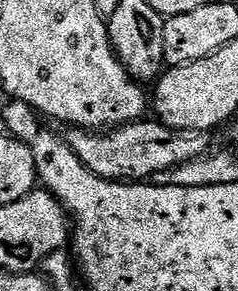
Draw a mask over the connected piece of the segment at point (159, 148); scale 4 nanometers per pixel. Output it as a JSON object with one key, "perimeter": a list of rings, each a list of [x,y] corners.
{"perimeter":[[[154,119],[130,121],[124,125],[108,127],[102,131],[71,127],[66,132],[65,140],[67,146],[73,151],[73,155],[77,155],[77,159],[81,159],[81,163],[85,163],[85,167],[89,172],[106,181],[143,183],[148,179],[152,179],[157,172],[169,171],[170,168],[187,163],[189,160],[207,153],[209,149],[209,146],[207,146],[208,134],[206,132],[197,129],[170,129]]]}

